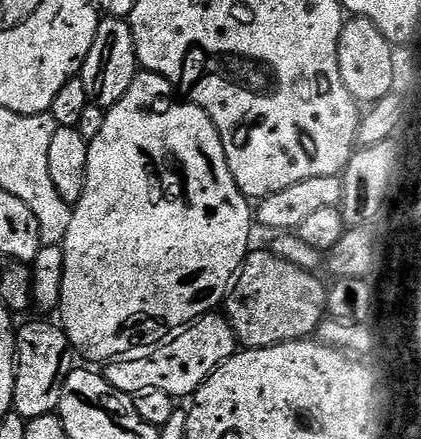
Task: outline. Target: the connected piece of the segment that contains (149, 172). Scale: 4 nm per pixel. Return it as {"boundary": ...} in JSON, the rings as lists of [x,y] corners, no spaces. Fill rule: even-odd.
{"boundary":[[[144,70],[138,71],[127,94],[123,94],[123,98],[115,102],[115,106],[107,109],[99,134],[95,134],[95,138],[89,141],[87,178],[83,194],[76,204],[72,205],[72,210],[71,226],[67,226],[67,234],[63,241],[65,257],[59,324],[64,328],[74,353],[82,352],[87,359],[101,360],[100,362],[119,360],[138,350],[152,349],[170,339],[171,334],[192,324],[200,316],[210,315],[216,309],[213,307],[216,304],[218,307],[224,301],[237,273],[241,271],[241,265],[245,263],[245,257],[251,251],[249,239],[253,236],[253,228],[255,229],[255,212],[251,201],[239,190],[227,166],[223,142],[211,118],[199,105],[179,98],[170,80]]]}

